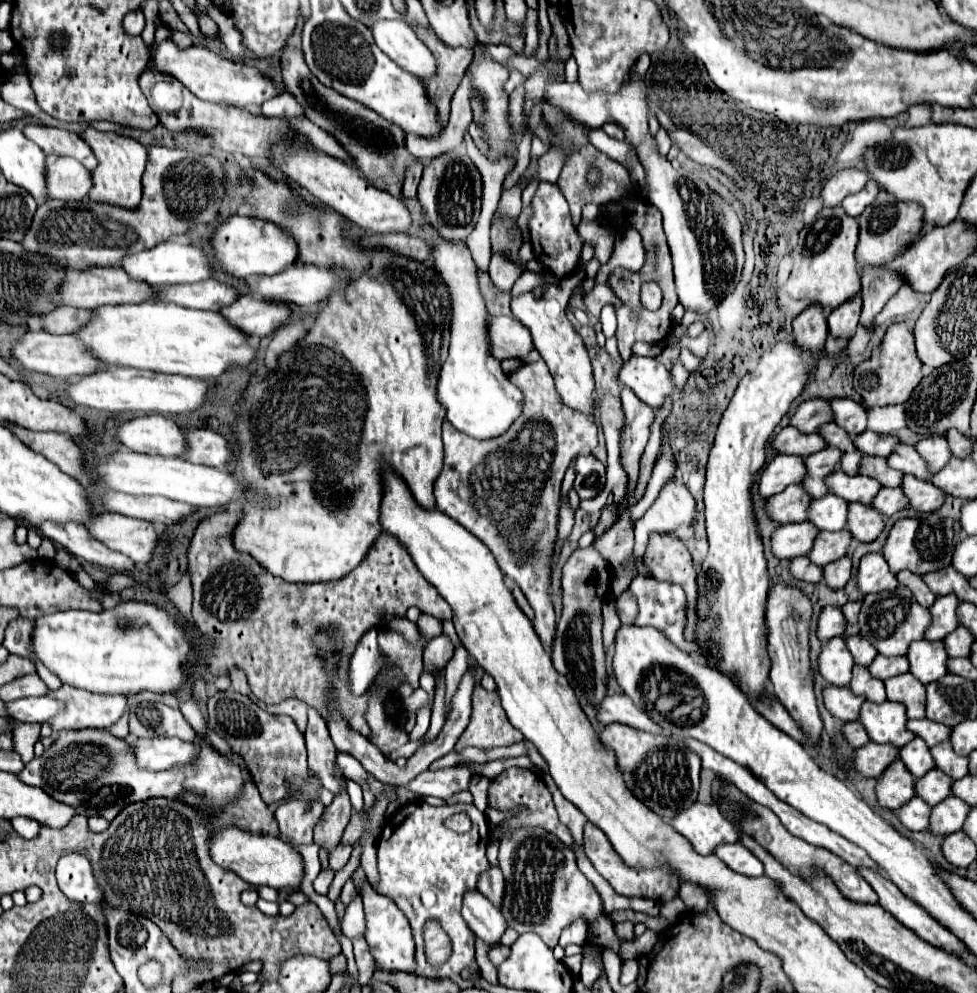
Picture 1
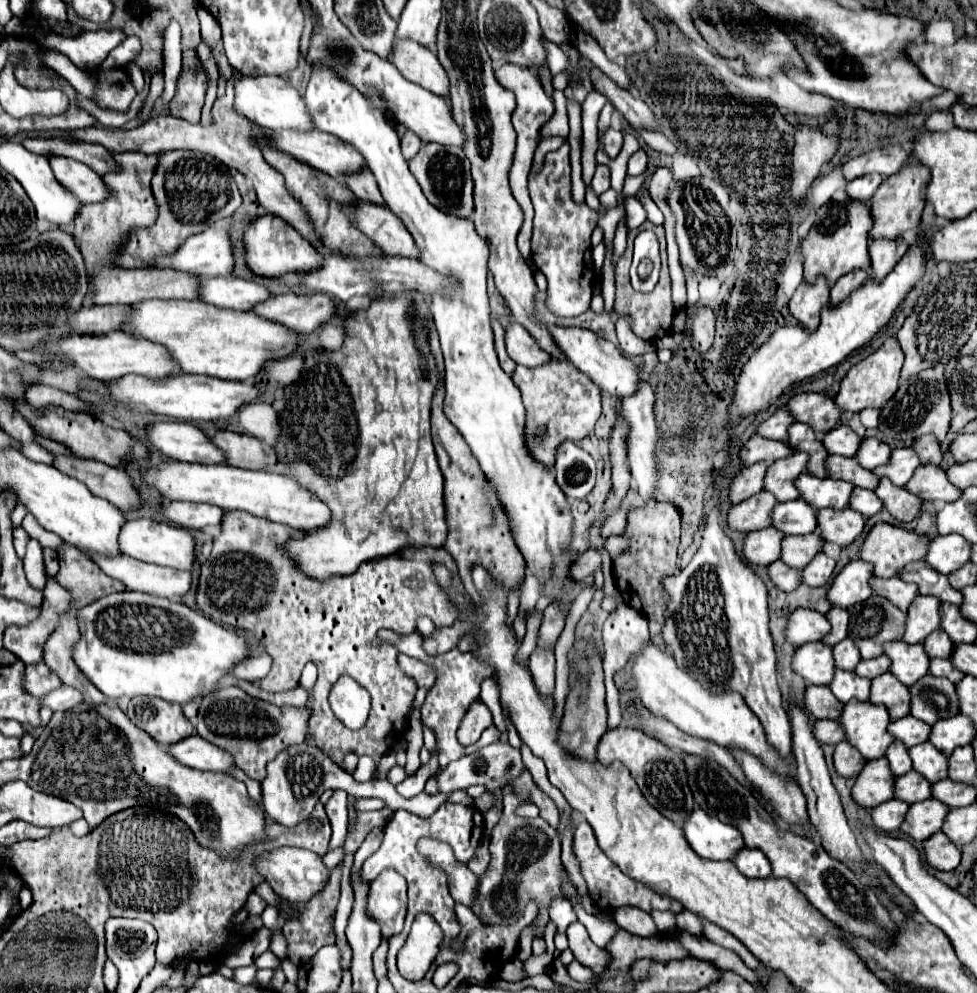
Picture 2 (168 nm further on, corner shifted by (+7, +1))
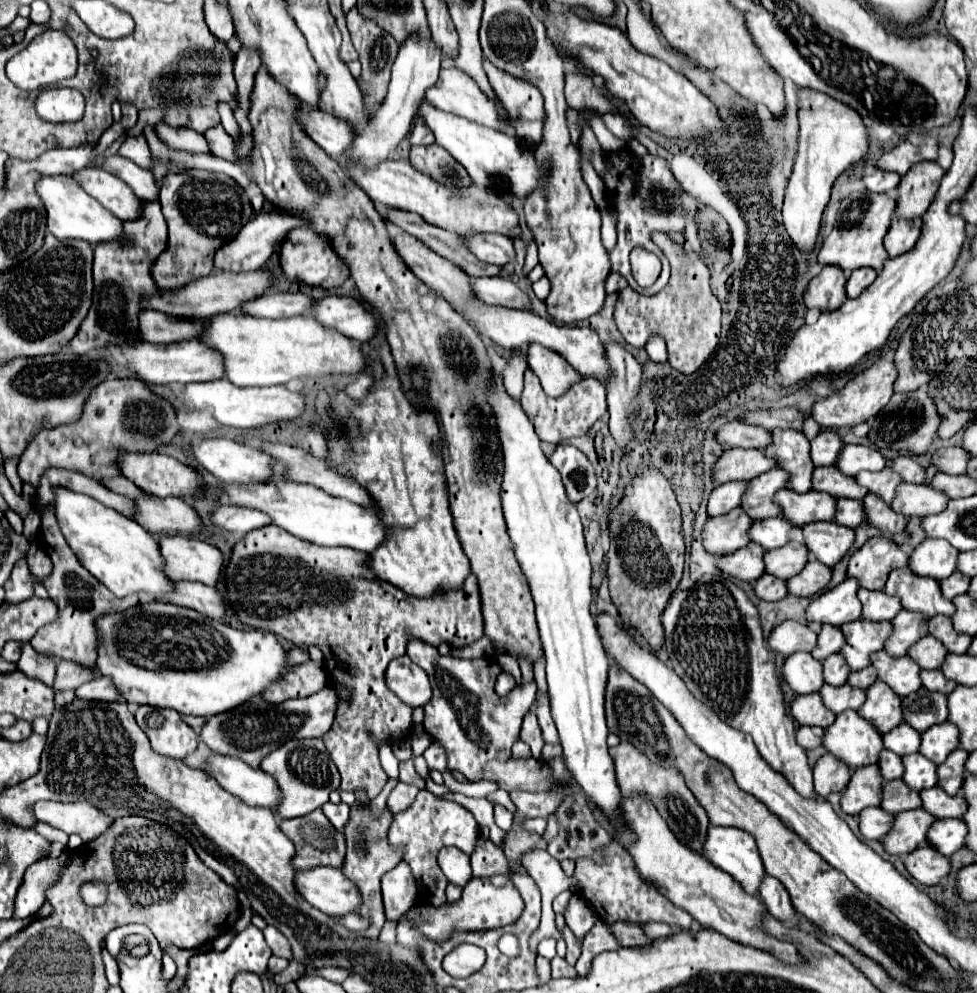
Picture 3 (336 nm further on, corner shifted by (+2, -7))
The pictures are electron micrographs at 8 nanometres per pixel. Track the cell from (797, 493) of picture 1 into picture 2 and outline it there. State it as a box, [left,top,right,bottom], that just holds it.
[727,492,775,532]

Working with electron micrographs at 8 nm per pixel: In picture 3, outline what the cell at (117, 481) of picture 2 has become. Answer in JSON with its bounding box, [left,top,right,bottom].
[132,492,200,534]

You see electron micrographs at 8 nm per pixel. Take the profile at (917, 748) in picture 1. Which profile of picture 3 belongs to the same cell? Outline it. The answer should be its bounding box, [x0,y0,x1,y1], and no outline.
[878,750,902,780]

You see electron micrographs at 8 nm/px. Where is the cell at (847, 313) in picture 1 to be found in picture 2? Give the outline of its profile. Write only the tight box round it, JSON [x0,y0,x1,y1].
[831,268,867,306]

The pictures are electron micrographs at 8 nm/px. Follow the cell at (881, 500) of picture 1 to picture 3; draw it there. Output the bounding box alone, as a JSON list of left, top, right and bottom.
[834,498,866,528]

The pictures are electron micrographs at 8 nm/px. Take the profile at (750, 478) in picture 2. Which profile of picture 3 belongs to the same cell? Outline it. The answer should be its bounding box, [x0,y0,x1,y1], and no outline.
[708,482,748,516]

